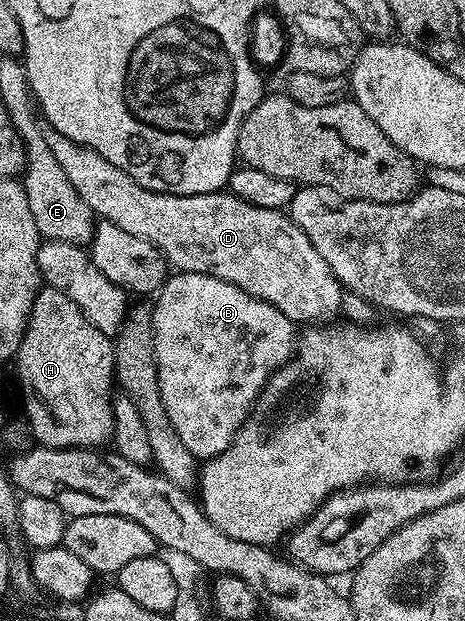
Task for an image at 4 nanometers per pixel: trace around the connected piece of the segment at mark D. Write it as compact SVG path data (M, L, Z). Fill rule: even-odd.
M41 126L43 140L55 156L55 161L63 167L71 188L79 192L83 204L102 222L115 224L139 240L147 240L164 256L166 263L174 271L183 274L206 274L219 280L227 280L243 292L279 308L294 324L325 324L336 319L341 313L340 300L343 287L331 272L327 260L315 252L315 244L293 223L284 209L272 210L255 204L247 204L228 192L215 194L164 194L143 188L127 172L115 168L111 160L103 160L99 152L63 136L53 126Z

